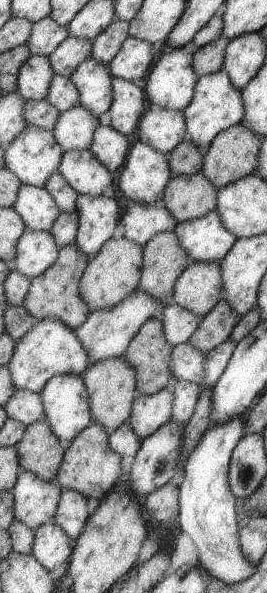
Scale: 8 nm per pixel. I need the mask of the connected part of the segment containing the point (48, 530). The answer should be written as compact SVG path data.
M46 523L35 531L35 543L31 552L49 571L54 570L56 566L60 566L62 562L70 560L74 547L70 547L70 537L68 533L56 523Z

